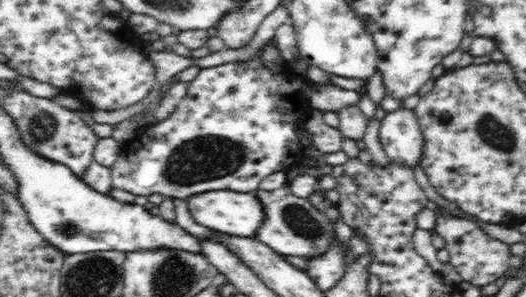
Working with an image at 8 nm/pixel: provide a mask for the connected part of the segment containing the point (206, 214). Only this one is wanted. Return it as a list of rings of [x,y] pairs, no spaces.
[[[220,190],[220,192],[204,192],[204,194],[198,194],[198,196],[192,196],[188,200],[188,210],[192,214],[192,218],[210,228],[210,230],[218,230],[218,232],[224,232],[224,234],[230,234],[230,236],[254,236],[258,226],[262,224],[262,206],[260,202],[256,200],[254,194],[242,194],[242,192],[226,192],[226,190]]]

